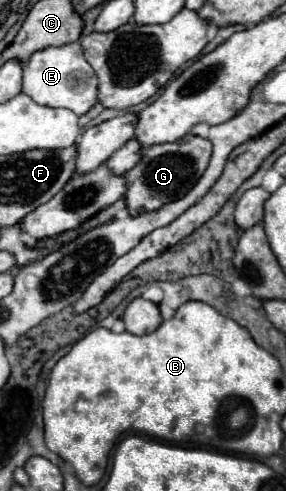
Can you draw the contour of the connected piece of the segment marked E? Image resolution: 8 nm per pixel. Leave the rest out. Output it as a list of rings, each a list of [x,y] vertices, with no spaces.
[[[68,43],[60,47],[46,47],[34,51],[30,61],[24,63],[24,85],[22,91],[30,95],[36,103],[48,107],[66,107],[76,115],[84,115],[98,101],[98,77],[90,63],[84,59],[82,45]]]

